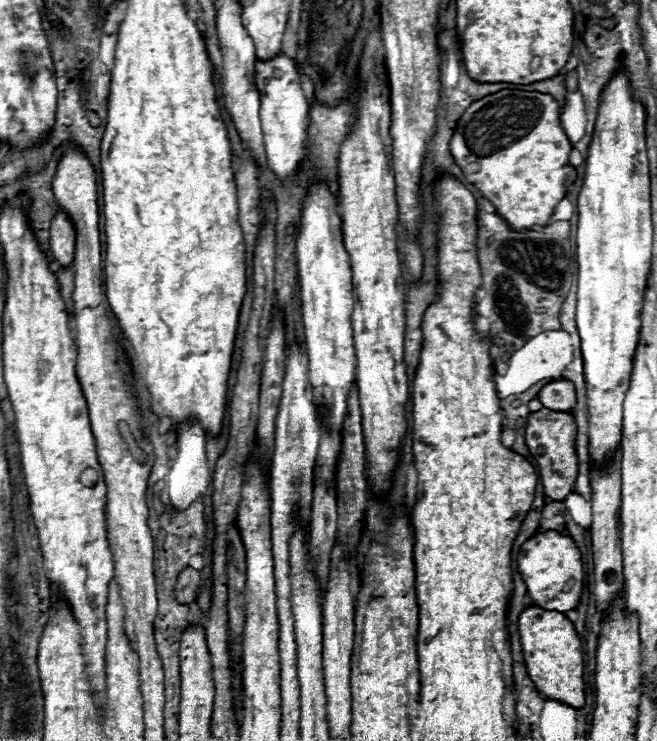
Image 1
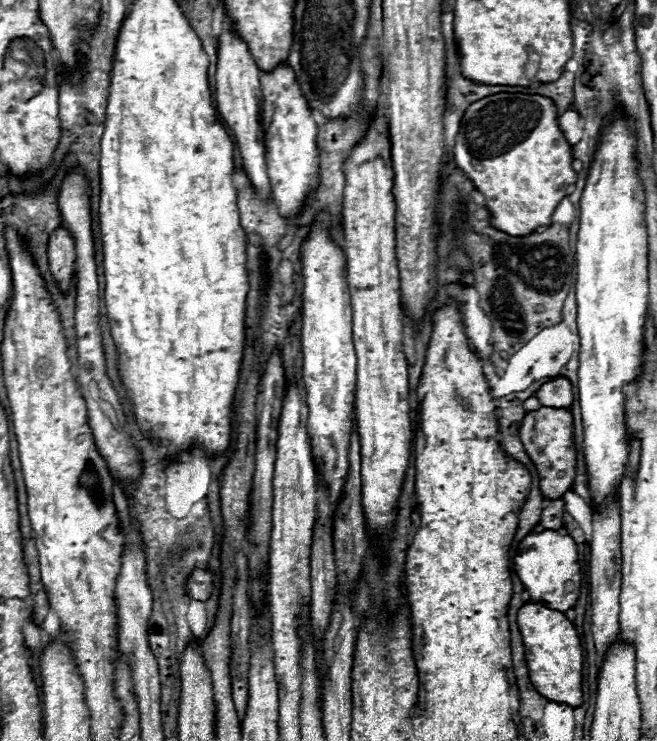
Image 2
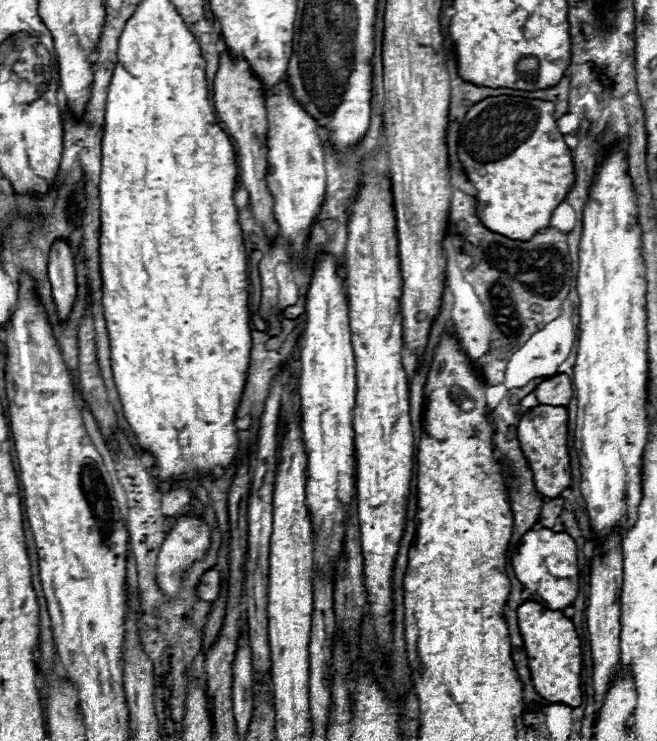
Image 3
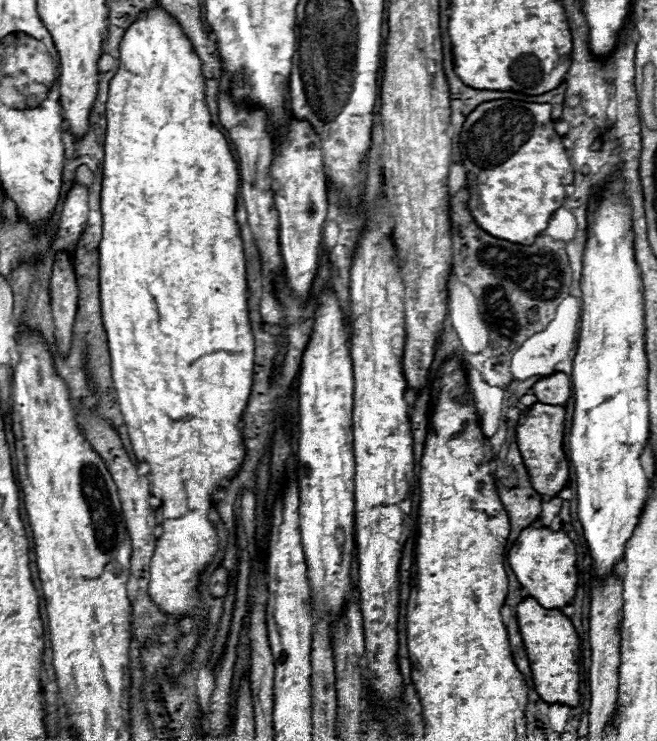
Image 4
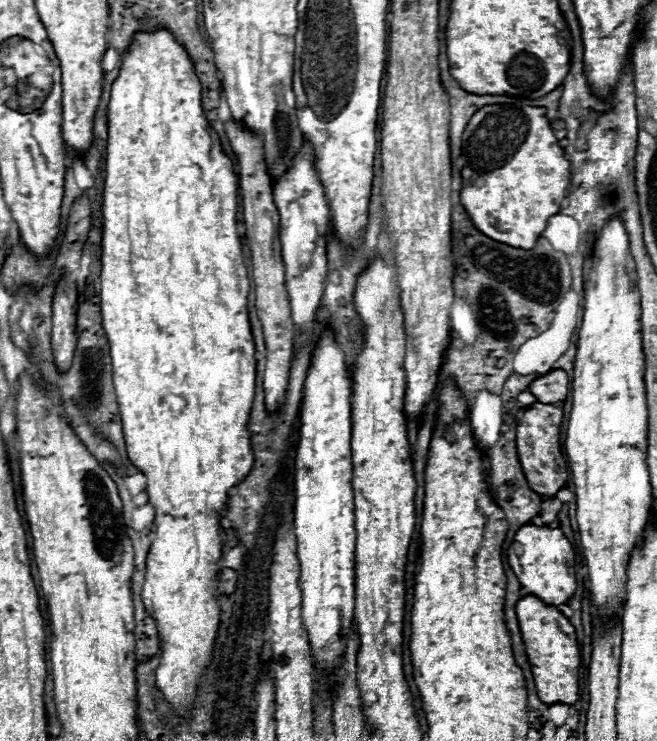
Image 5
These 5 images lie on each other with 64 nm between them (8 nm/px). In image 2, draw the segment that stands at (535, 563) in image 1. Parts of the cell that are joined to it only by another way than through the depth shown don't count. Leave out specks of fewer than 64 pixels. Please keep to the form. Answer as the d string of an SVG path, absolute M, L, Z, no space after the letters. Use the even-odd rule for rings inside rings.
M556 530L530 532L518 546L518 554L514 556L514 570L530 594L532 602L538 602L550 610L566 612L572 608L580 594L580 564L576 542L570 536L558 534Z

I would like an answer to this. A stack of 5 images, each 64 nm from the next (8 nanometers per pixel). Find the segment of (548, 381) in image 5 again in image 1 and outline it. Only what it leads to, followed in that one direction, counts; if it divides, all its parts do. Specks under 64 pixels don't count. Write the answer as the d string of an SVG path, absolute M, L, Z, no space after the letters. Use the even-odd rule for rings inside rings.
M570 380L550 382L550 384L546 384L546 386L538 392L538 400L544 404L544 408L568 412L568 410L572 410L572 406L576 404L574 384L572 384Z

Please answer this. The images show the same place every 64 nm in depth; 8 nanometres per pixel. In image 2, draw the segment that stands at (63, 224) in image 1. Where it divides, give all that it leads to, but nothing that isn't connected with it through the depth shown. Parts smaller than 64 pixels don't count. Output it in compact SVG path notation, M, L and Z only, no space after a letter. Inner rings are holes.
M66 228L54 230L48 242L48 264L50 264L50 274L58 282L62 294L68 294L70 290L70 282L74 278L74 260L76 260L76 250L70 232Z

